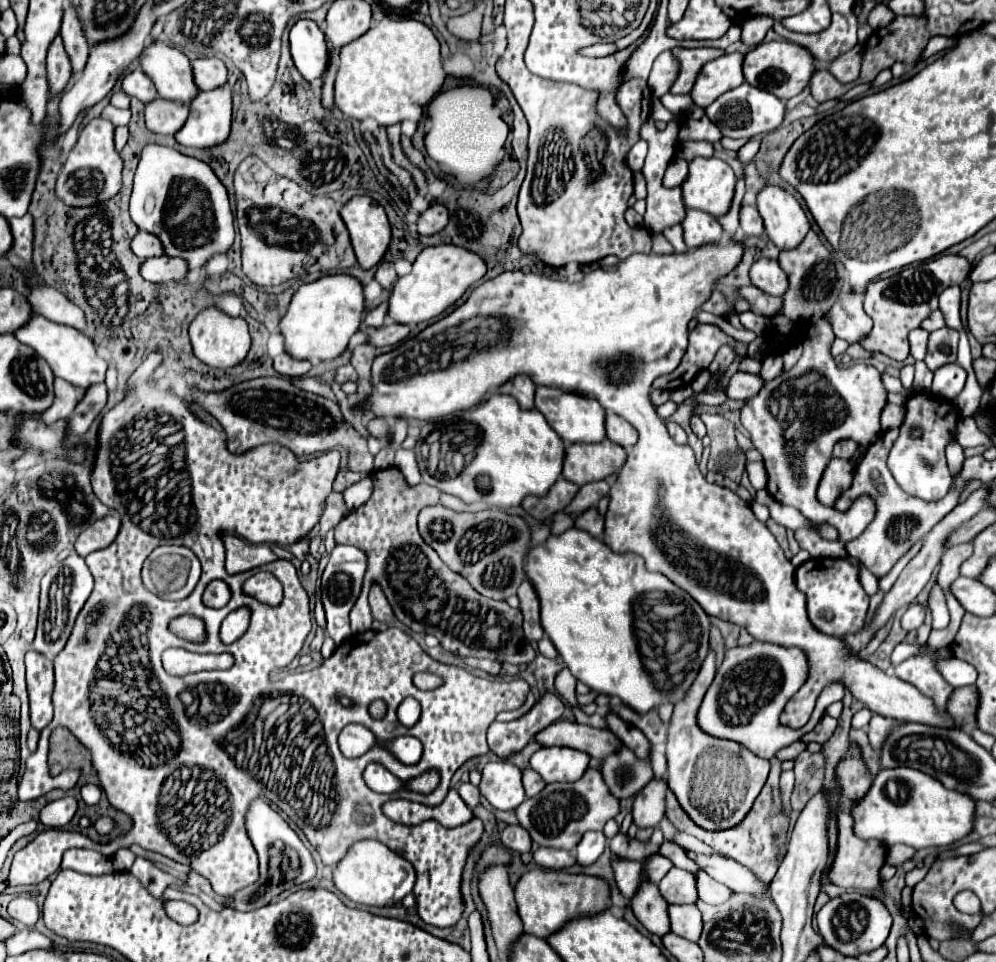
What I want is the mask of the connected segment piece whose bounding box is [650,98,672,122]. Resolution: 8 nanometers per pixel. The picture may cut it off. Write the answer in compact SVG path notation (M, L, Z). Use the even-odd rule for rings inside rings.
M654 98L654 100L652 100L652 110L650 110L650 116L652 116L654 120L664 120L664 122L672 120L672 118L670 118L670 112L662 106L662 102L660 102L658 98Z

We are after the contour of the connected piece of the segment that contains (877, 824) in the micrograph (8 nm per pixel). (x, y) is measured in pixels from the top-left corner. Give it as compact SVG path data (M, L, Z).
M912 768L880 770L868 794L852 806L854 834L866 840L880 840L888 848L906 844L916 850L932 846L950 846L972 830L974 800L968 794L946 790L936 778Z

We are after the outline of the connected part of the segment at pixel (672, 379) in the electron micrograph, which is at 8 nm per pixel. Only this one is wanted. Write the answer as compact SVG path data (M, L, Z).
M698 324L688 335L688 350L686 350L680 366L676 370L672 370L670 374L658 376L652 386L664 388L664 390L676 390L676 388L688 386L696 378L698 372L702 372L710 366L714 354L718 352L718 348L722 344L732 346L740 354L746 354L744 348L740 344L736 344L734 338L724 334L718 326Z

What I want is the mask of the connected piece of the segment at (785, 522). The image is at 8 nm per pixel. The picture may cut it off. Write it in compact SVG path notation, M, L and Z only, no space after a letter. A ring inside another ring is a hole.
M770 504L768 506L770 508L770 516L778 522L778 524L782 524L782 526L786 526L786 528L790 528L790 530L798 530L798 528L802 528L802 526L810 526L810 522L806 522L806 518L798 512L798 510L794 510L794 508L788 508L788 506L784 506L784 504Z

